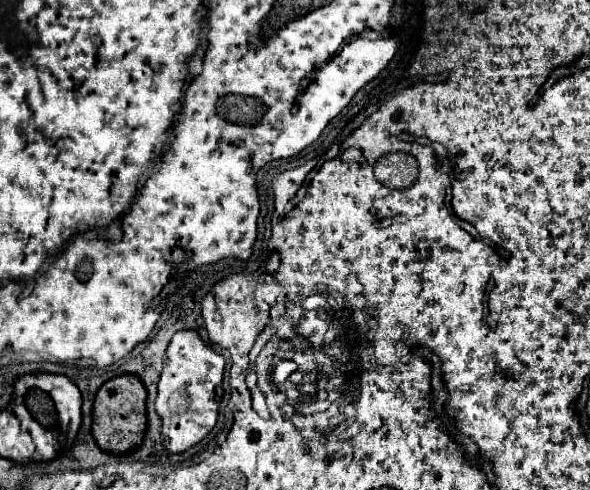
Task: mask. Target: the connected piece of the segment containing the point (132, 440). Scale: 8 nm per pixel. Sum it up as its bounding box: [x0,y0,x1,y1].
[91,374,147,454]

